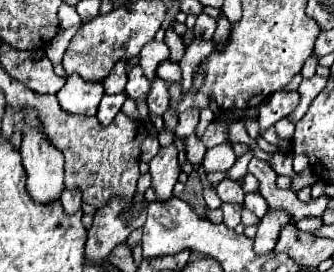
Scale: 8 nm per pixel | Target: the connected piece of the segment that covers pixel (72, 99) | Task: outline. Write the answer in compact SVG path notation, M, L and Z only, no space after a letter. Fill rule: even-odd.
M79 75L67 77L67 83L59 89L59 105L75 115L95 115L103 97L101 83L85 83Z

